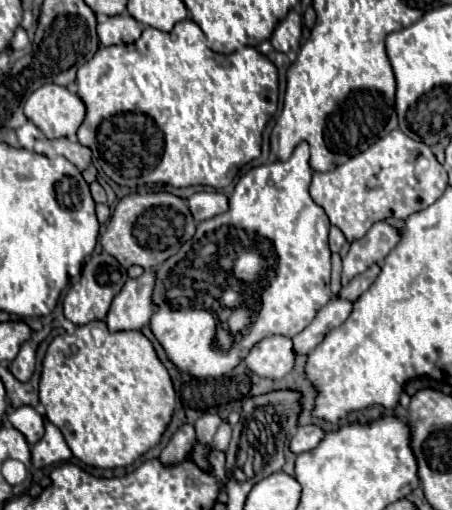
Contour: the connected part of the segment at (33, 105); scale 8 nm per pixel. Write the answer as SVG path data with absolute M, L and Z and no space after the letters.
M44 84L44 86L40 86L28 98L28 102L24 104L26 118L30 122L34 122L44 132L46 138L62 138L62 136L66 136L66 138L74 140L76 130L78 130L78 126L84 120L84 112L86 112L84 102L76 94L72 94L68 88L58 86L58 84Z

